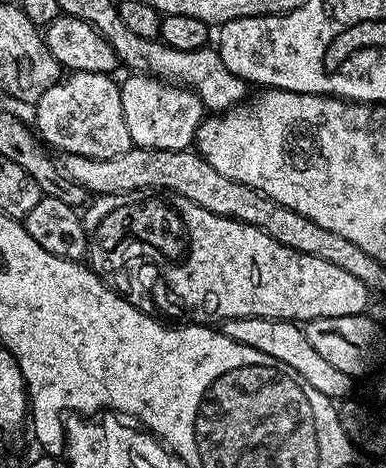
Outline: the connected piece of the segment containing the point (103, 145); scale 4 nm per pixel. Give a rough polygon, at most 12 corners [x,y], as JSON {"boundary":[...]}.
{"boundary":[[74,71],[34,104],[49,148],[132,148],[111,74]]}

